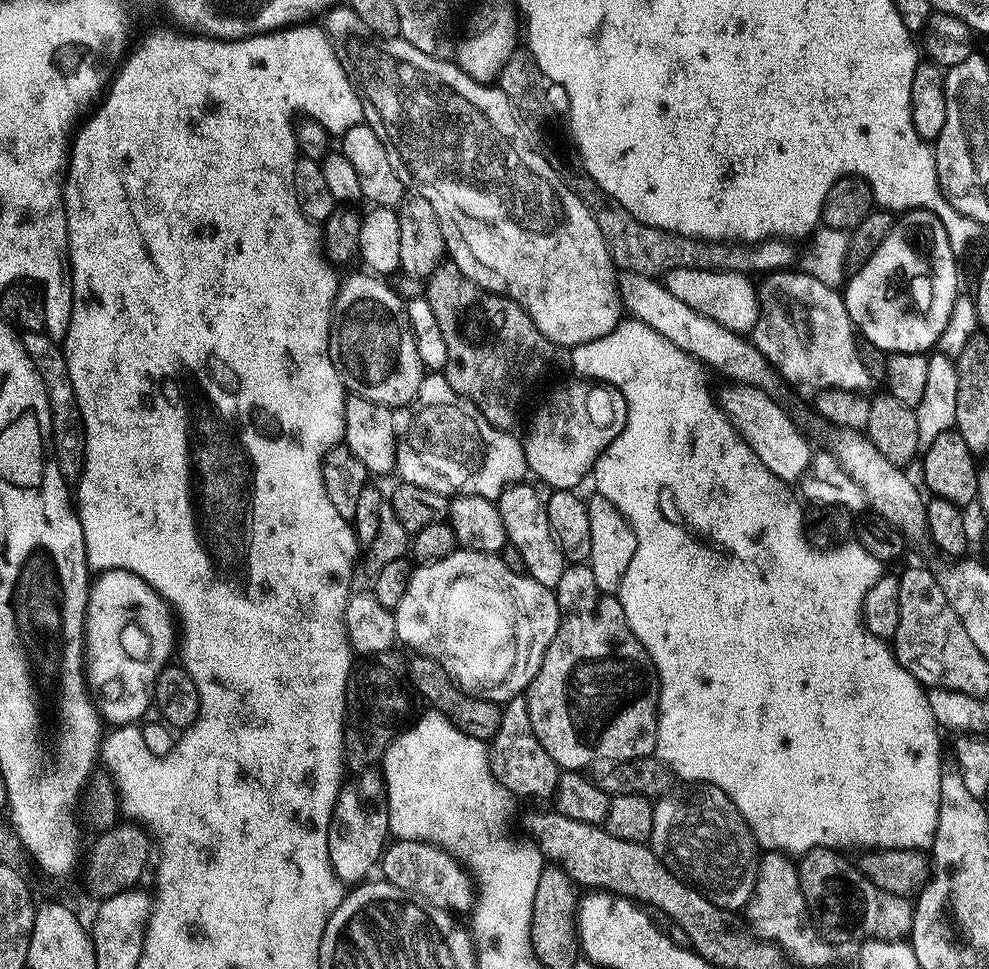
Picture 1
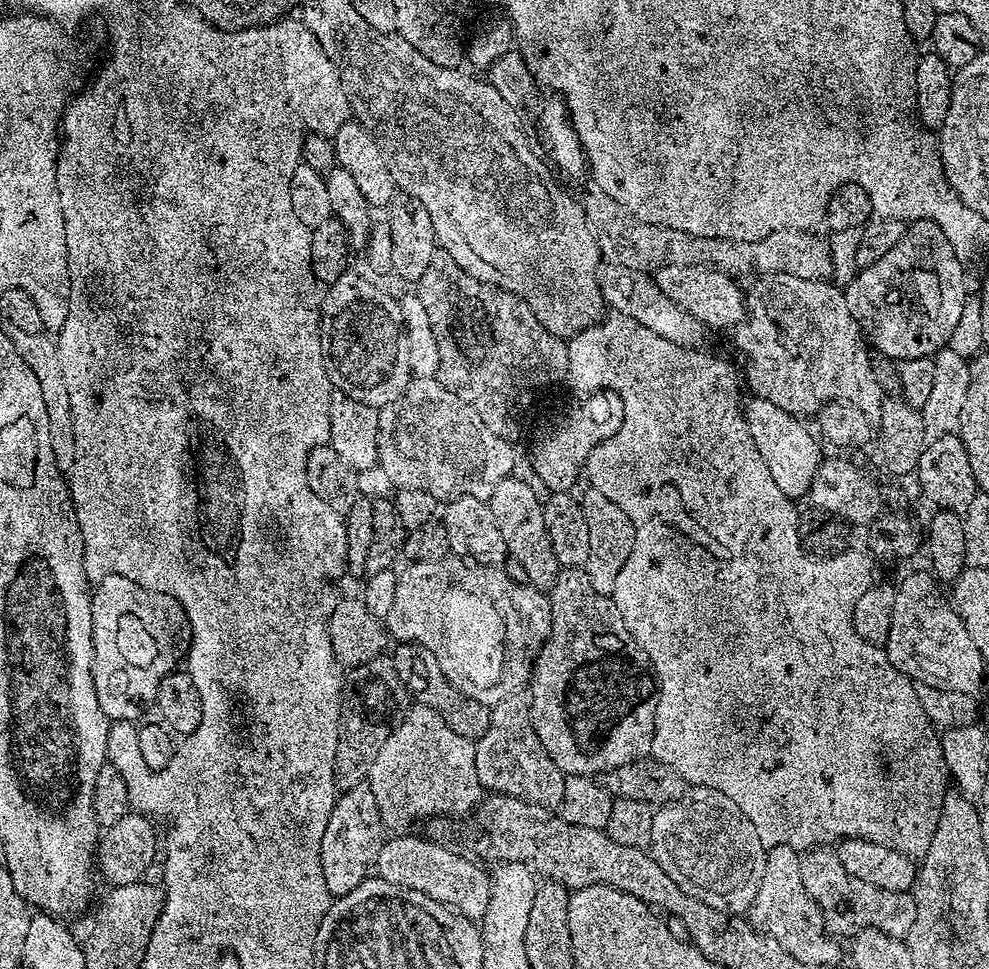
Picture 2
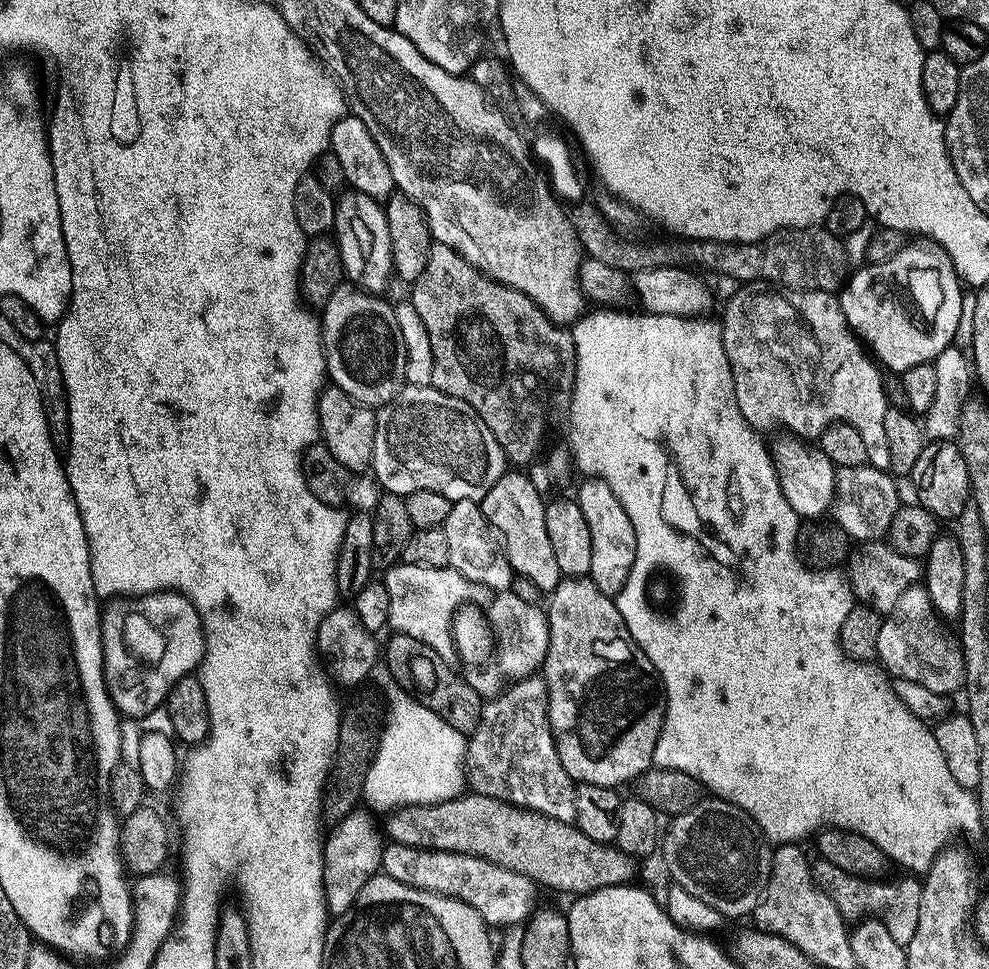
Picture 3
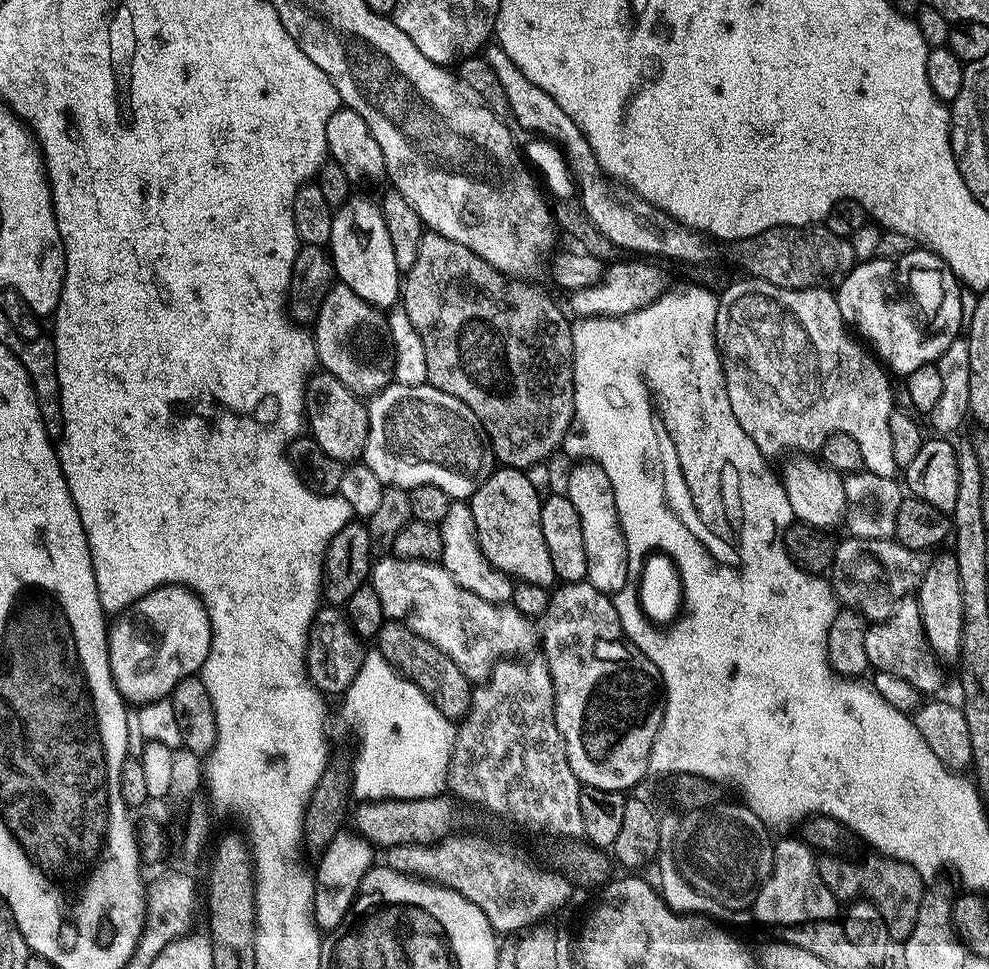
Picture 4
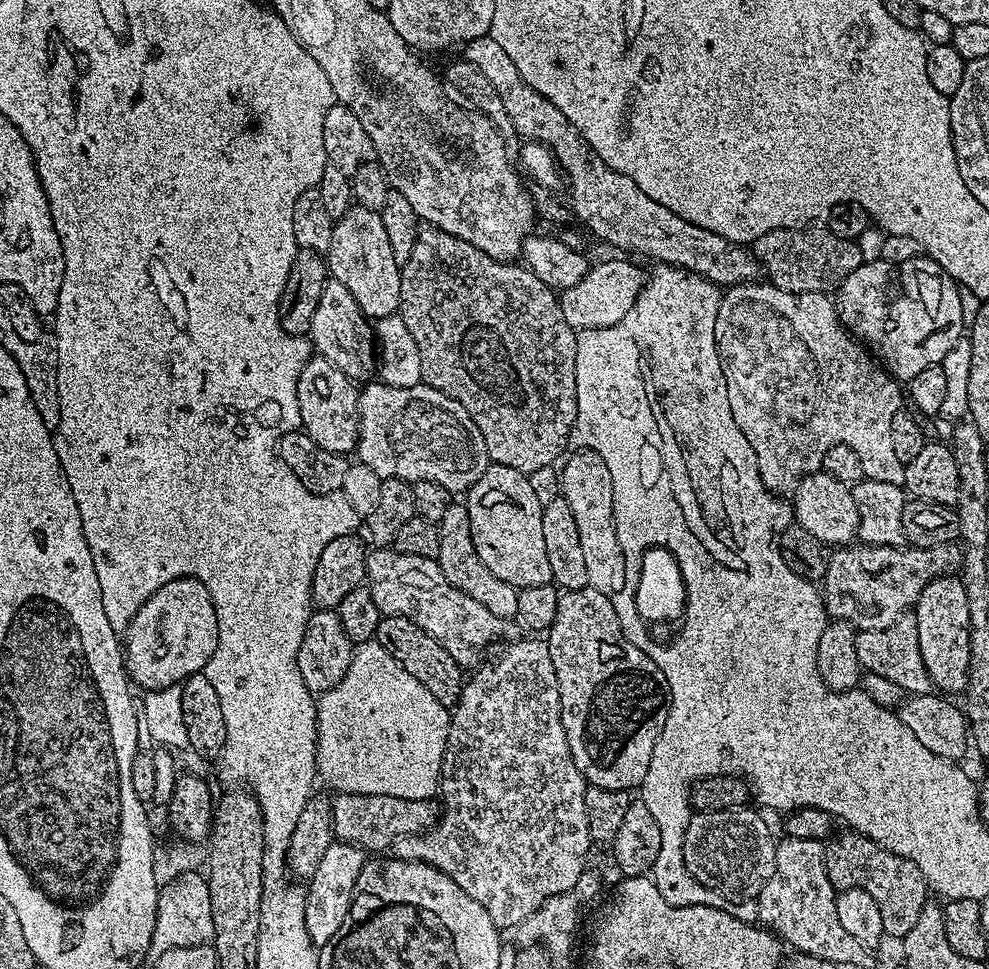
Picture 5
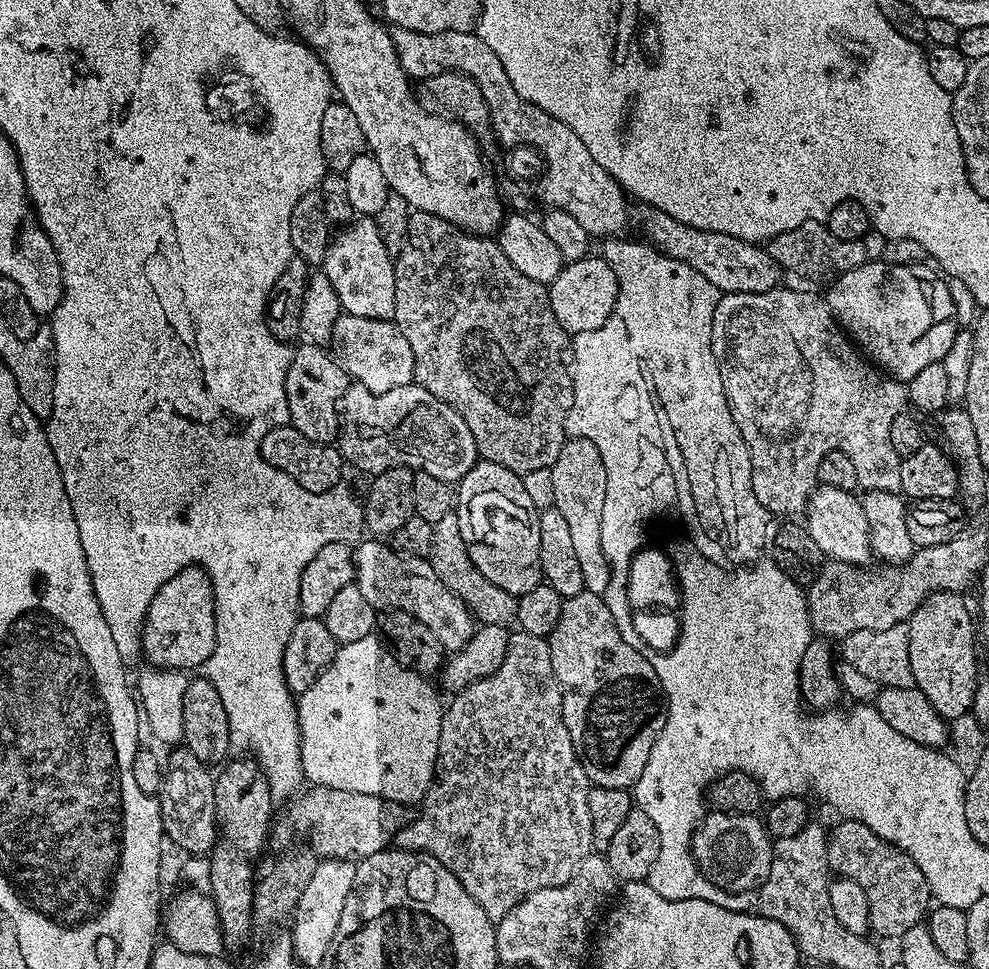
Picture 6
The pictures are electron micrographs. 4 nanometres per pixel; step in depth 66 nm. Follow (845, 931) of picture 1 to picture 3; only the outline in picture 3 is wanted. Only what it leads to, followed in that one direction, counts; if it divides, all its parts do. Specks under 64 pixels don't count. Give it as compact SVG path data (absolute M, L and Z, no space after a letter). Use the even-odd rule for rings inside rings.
M817 859L815 863L811 865L811 874L812 881L824 892L826 898L830 900L834 904L837 910L840 911L841 916L844 917L845 921L848 922L859 922L865 918L871 918L874 920L881 920L881 922L886 926L886 930L890 930L890 938L894 938L894 942L898 942L899 944L903 944L905 946L910 942L910 938L914 938L914 930L918 930L918 902L920 901L920 886L921 881L919 879L916 880L896 880L893 884L880 884L884 882L877 882L872 878L865 878L862 876L851 876L850 874L846 874L846 870L838 870L838 866L834 866L829 860Z

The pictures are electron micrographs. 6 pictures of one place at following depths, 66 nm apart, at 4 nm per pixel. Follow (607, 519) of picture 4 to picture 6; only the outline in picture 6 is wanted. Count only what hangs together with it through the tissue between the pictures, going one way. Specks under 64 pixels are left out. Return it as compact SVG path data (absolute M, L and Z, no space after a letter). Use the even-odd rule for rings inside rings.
M568 438L551 469L554 478L554 507L560 511L562 518L566 518L572 545L582 570L582 582L587 591L603 596L606 586L610 584L610 562L602 544L602 506L606 502L606 466L602 466L602 454L598 454L598 446L594 446L594 442L583 438Z

